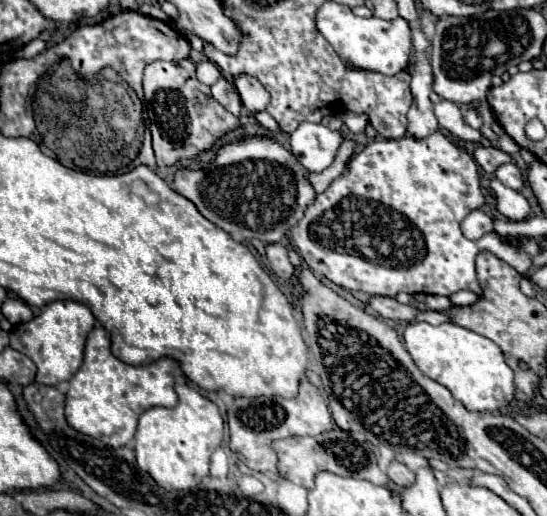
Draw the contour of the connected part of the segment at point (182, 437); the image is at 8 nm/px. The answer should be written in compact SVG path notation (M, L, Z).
M178 383L174 389L176 389L178 399L180 399L176 407L170 407L170 409L168 407L152 407L140 415L138 431L136 431L138 435L134 437L134 451L136 451L138 467L144 469L146 473L150 473L152 479L162 489L192 489L194 485L198 485L208 475L210 455L222 443L224 421L220 417L218 407L208 397L204 397L202 393L192 389L190 385Z

